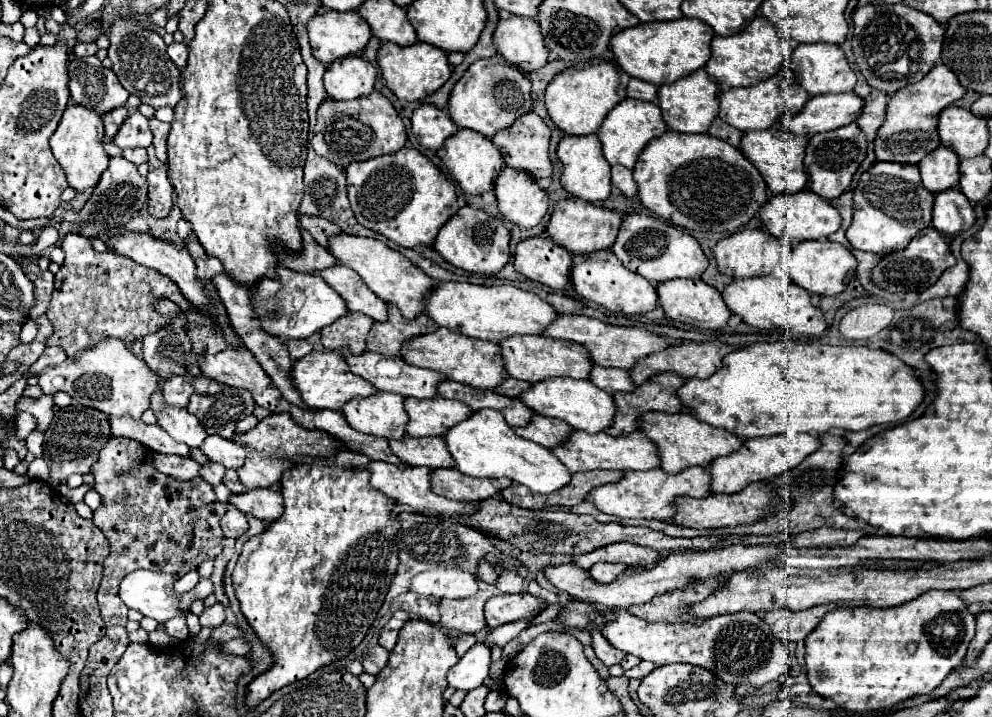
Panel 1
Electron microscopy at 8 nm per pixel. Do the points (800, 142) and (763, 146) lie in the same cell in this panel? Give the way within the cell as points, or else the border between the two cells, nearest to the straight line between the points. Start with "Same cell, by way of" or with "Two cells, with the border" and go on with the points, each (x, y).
Same cell, by way of (776, 147)

